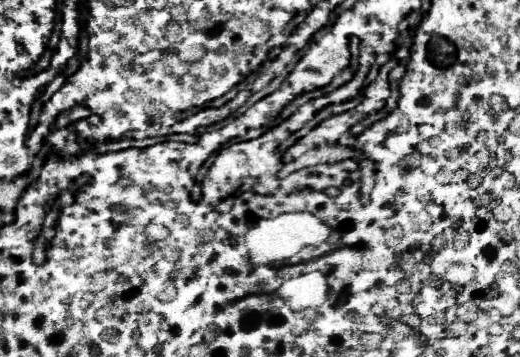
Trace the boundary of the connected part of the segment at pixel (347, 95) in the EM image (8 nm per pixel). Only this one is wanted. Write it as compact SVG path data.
M356 72L352 80L327 94L327 97L322 95L318 97L318 100L316 100L316 98L313 99L314 106L318 106L316 112L328 105L338 104L355 98L363 89L362 82L364 82L364 78L366 78L366 76L359 76L359 72Z

